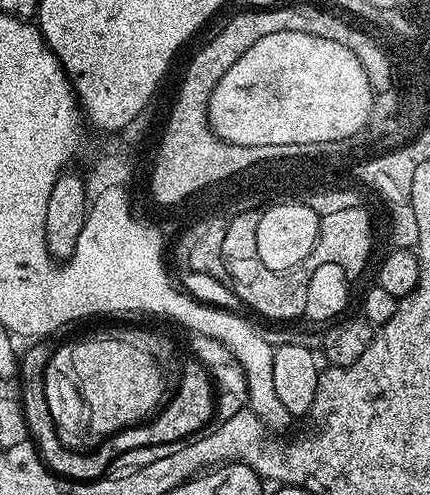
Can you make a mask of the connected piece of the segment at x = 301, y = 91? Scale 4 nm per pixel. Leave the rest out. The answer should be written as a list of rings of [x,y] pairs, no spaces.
[[[273,32],[270,36],[262,36],[262,40],[256,41],[251,48],[246,48],[234,64],[218,80],[214,92],[210,96],[208,105],[208,123],[212,125],[213,134],[218,135],[223,142],[233,142],[235,146],[285,146],[286,144],[298,144],[304,147],[320,141],[341,141],[343,138],[354,137],[364,130],[368,117],[371,114],[373,102],[373,90],[367,72],[364,71],[358,56],[344,44],[338,44],[334,40],[324,40],[318,36],[310,36],[306,32]]]

